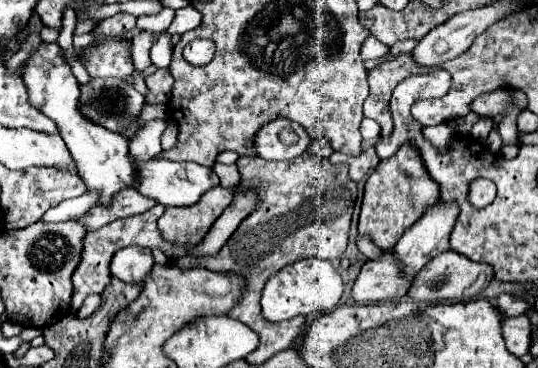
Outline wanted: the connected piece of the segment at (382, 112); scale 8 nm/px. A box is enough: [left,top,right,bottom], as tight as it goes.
[363,54,420,136]

